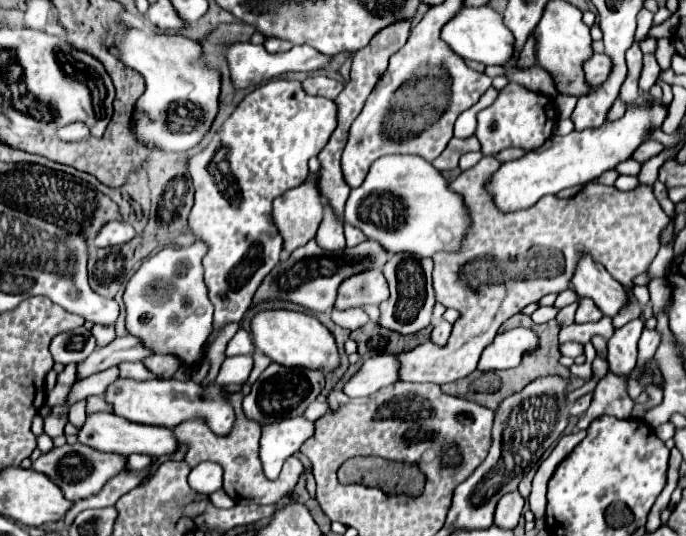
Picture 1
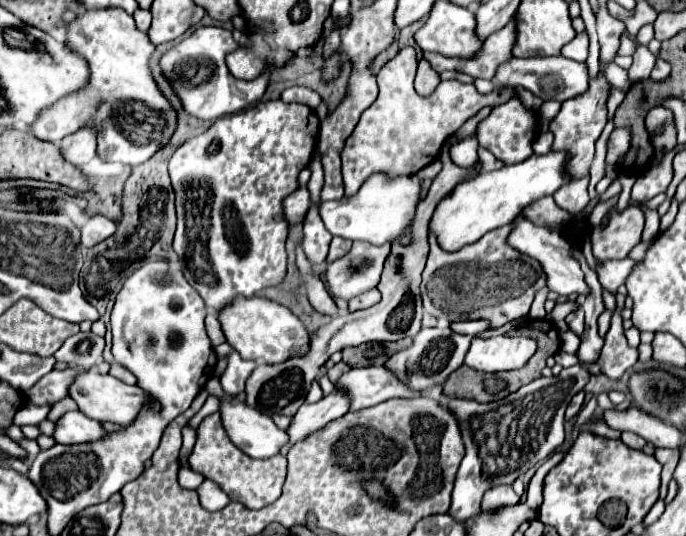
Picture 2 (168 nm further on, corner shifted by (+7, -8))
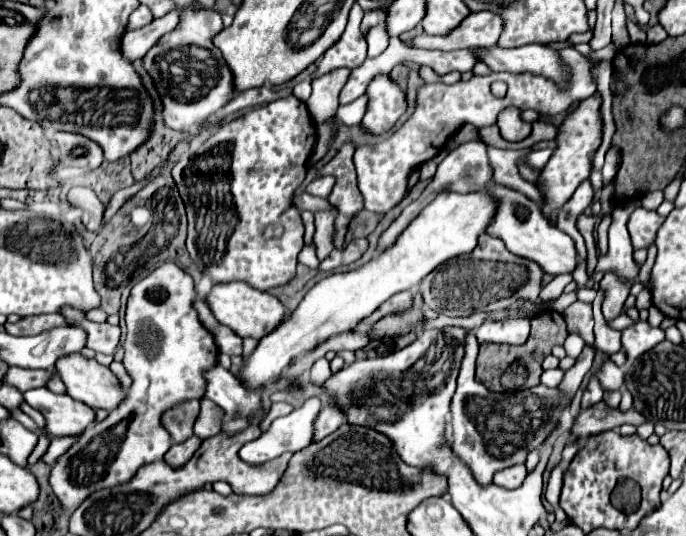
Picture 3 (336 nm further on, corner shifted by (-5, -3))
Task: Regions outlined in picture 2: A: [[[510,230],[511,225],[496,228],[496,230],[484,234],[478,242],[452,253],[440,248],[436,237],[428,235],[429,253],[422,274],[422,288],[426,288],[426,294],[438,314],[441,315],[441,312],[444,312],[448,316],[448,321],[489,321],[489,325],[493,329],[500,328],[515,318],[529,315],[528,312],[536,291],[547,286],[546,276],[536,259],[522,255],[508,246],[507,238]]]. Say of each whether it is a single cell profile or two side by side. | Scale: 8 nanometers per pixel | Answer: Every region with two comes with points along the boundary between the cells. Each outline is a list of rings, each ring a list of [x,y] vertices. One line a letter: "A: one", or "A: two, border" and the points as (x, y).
A: one

